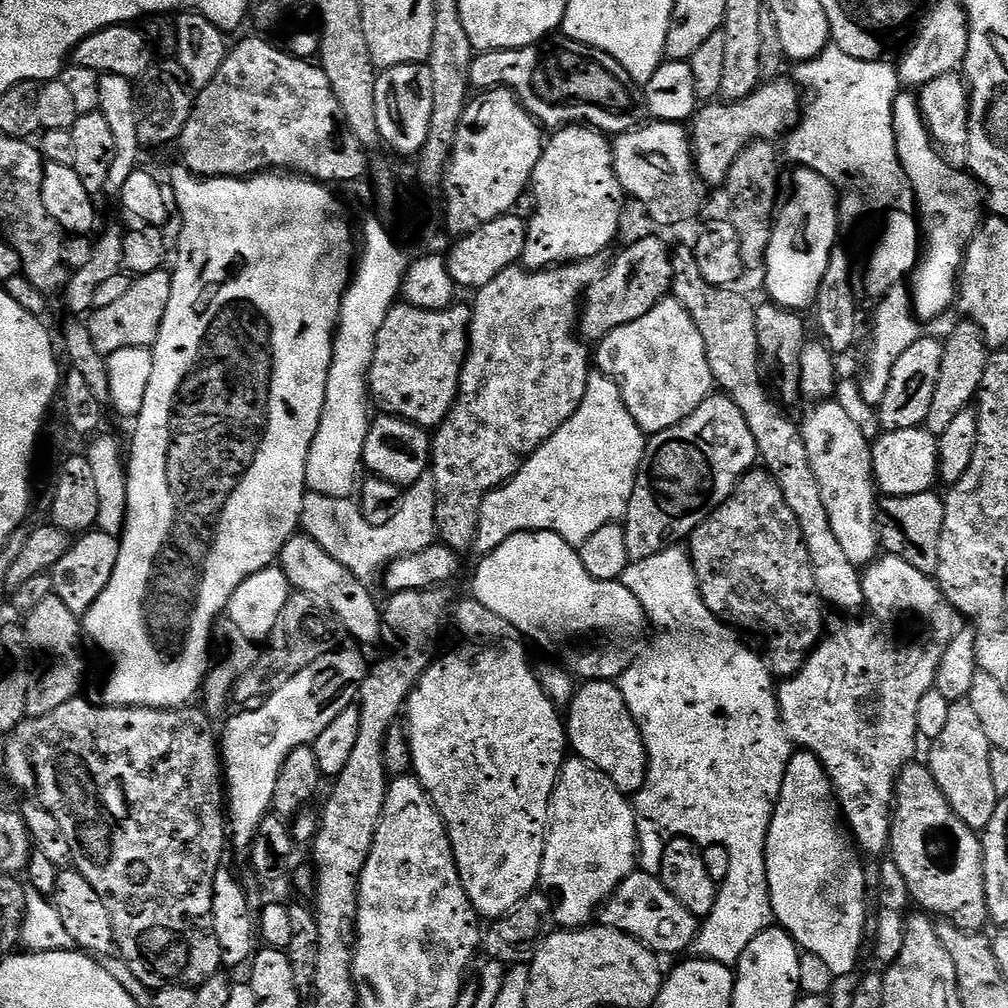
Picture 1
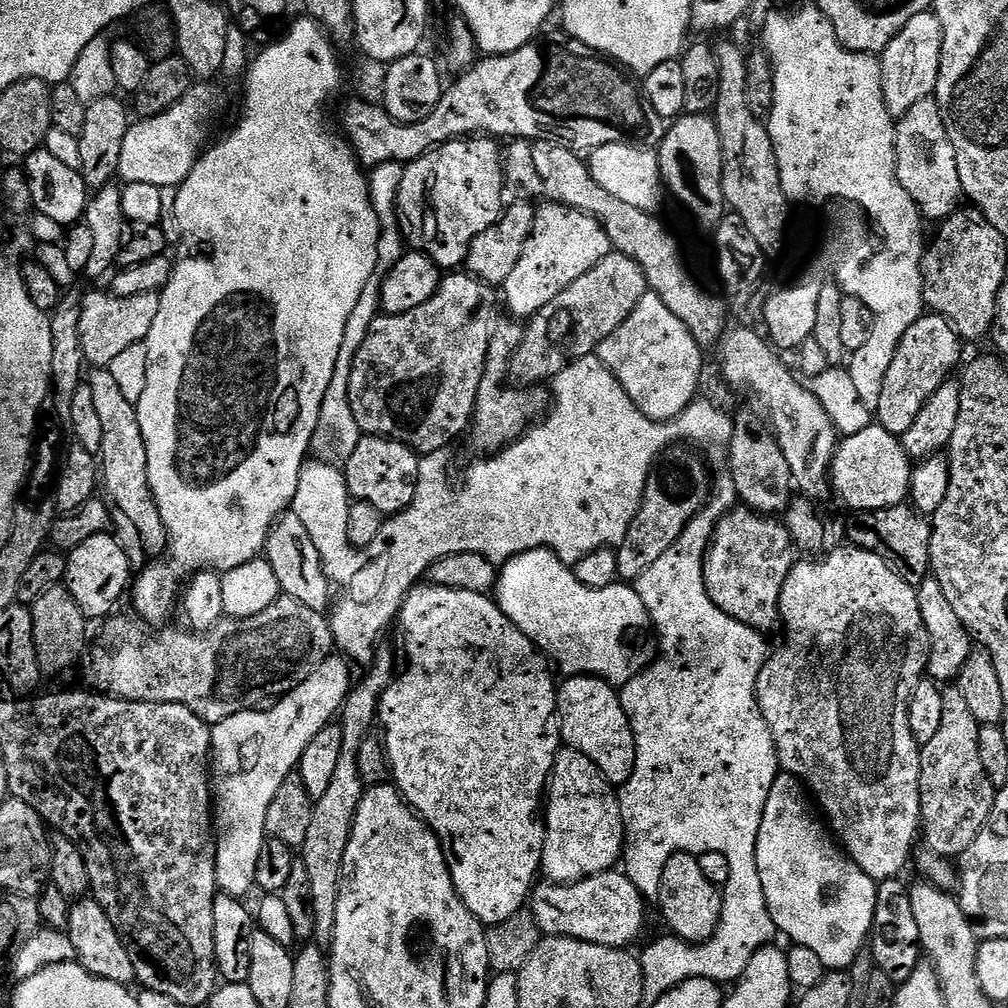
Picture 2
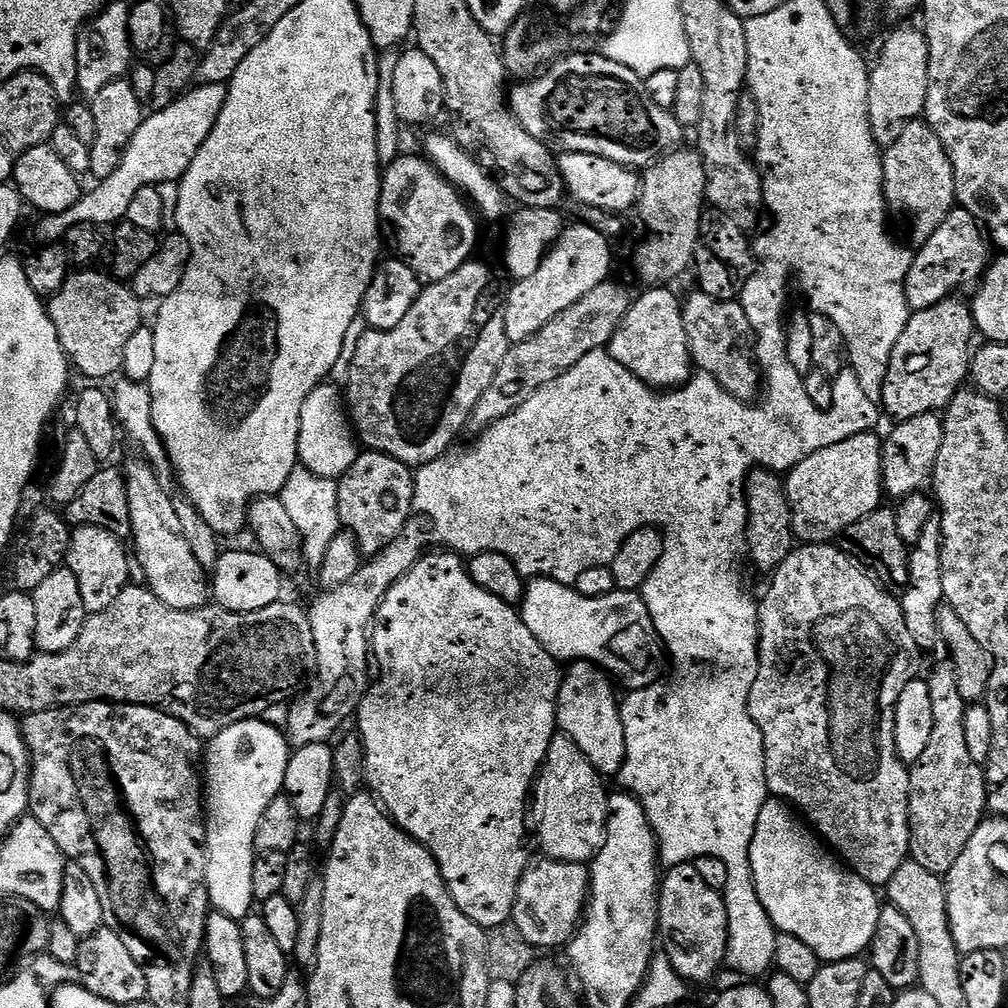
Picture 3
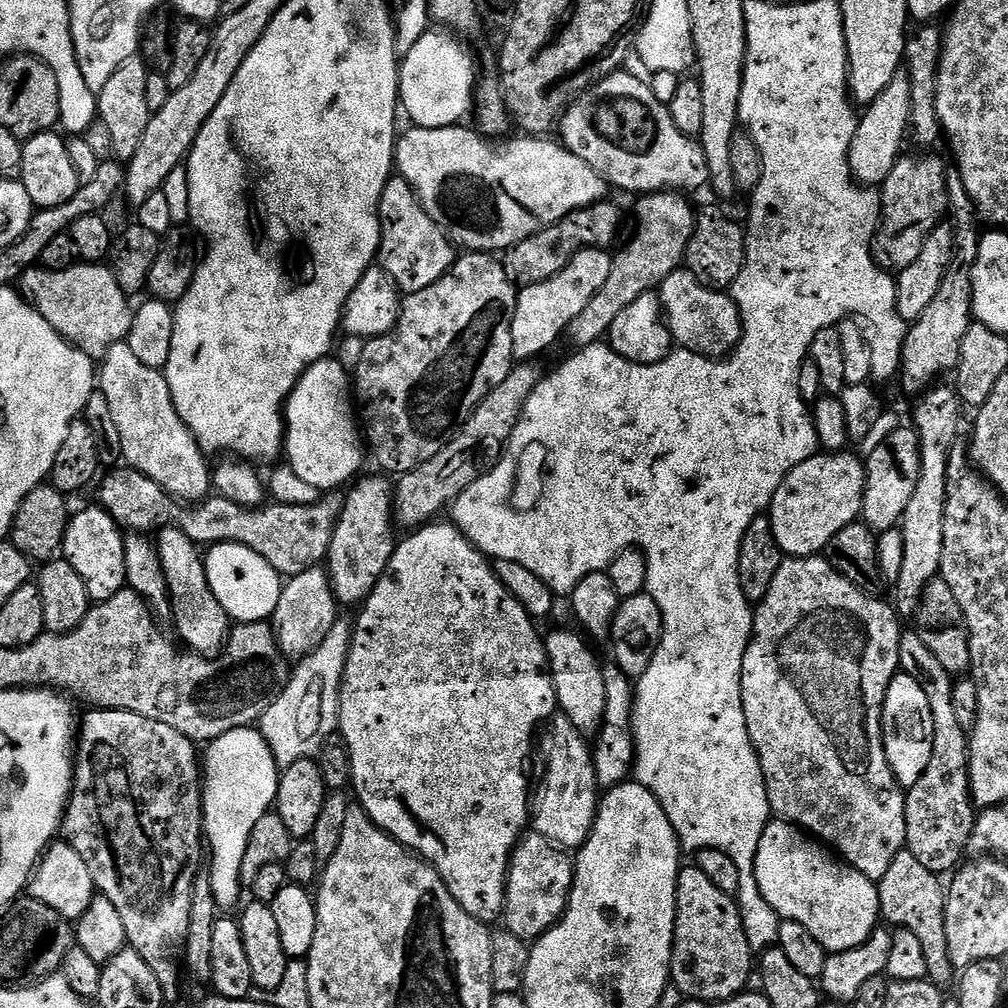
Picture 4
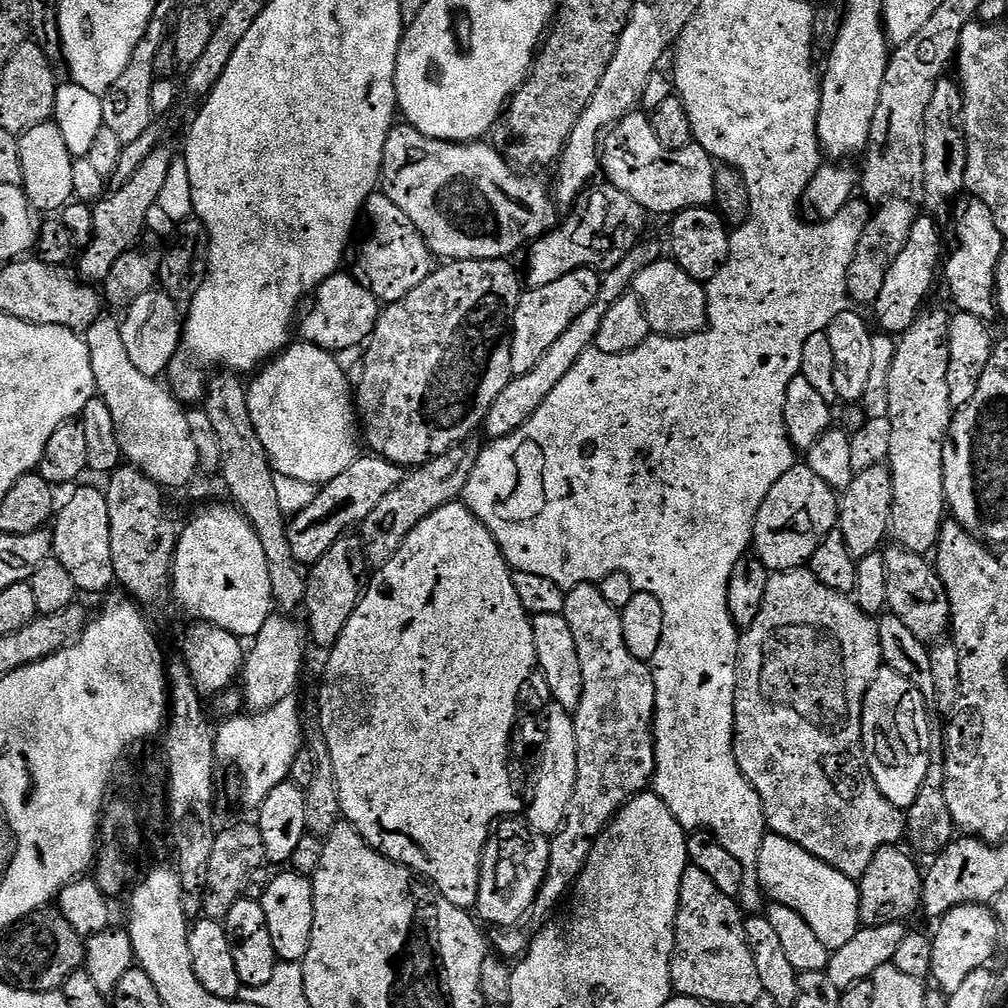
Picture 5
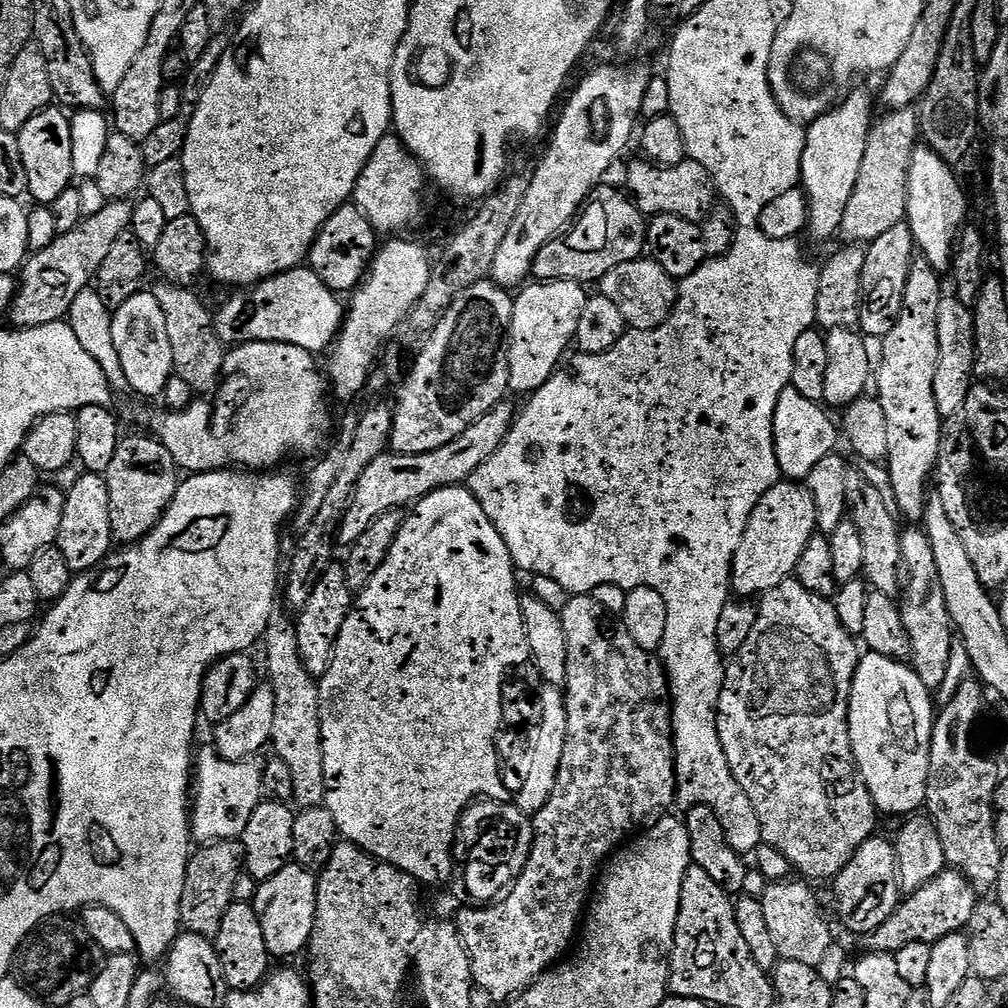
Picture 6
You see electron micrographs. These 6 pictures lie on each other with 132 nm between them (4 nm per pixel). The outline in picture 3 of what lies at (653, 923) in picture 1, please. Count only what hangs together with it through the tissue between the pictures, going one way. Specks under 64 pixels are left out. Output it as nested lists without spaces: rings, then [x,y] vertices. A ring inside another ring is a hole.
[[[540,858],[540,861],[533,863],[520,879],[518,894],[514,902],[512,920],[518,926],[522,938],[530,942],[533,948],[543,950],[543,948],[560,948],[571,941],[576,935],[586,911],[586,905],[590,899],[590,868],[588,864],[567,864],[561,860],[550,860]]]

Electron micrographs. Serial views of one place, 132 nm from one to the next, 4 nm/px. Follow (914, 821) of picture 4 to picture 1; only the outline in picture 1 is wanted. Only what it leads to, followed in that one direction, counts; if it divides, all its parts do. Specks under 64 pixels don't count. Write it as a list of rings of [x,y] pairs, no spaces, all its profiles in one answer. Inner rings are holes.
[[[967,698],[957,700],[950,706],[950,715],[946,727],[938,738],[930,741],[926,763],[930,774],[934,774],[934,782],[938,782],[938,790],[946,794],[946,802],[966,822],[966,826],[983,830],[990,826],[990,818],[994,818],[994,810],[998,797],[994,790],[994,782],[990,778],[990,754],[992,747],[982,730],[974,706]]]

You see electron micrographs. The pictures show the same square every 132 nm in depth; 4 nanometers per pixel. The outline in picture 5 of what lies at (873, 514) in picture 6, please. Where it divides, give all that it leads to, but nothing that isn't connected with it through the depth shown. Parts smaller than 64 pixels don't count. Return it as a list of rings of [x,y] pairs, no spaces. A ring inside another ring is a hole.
[[[899,546],[883,549],[888,578],[887,611],[902,618],[910,630],[922,641],[936,642],[949,631],[952,607],[946,594],[946,586],[931,563],[919,552],[911,552]]]

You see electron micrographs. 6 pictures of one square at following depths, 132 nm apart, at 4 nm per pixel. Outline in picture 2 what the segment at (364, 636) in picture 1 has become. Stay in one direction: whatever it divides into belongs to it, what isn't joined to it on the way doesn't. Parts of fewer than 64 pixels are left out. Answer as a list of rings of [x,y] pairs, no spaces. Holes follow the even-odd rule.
[[[290,510],[274,523],[265,544],[264,558],[274,570],[274,578],[278,578],[283,595],[302,602],[302,606],[310,606],[315,612],[324,612],[329,607],[330,581],[321,566],[321,556],[314,542],[310,541],[306,526]]]

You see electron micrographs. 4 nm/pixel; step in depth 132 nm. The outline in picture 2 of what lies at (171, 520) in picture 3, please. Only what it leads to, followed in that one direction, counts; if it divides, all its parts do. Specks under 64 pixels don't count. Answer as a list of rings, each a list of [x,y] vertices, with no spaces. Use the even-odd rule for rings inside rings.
[[[92,368],[87,373],[86,383],[90,386],[90,394],[94,394],[94,407],[102,425],[102,446],[98,456],[102,461],[103,491],[104,488],[108,491],[115,511],[126,514],[134,522],[147,555],[163,557],[168,547],[168,535],[148,485],[146,442],[142,438],[142,426],[138,426],[136,406],[126,400],[108,368]]]

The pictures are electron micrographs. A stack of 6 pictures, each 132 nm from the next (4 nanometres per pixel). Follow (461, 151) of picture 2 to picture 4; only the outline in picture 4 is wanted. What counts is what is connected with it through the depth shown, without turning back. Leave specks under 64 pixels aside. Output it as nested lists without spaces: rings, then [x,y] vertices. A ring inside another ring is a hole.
[[[392,175],[380,199],[379,267],[384,269],[401,293],[411,294],[438,282],[438,278],[450,271],[457,259],[458,252],[452,241],[424,212],[411,186],[400,175]]]

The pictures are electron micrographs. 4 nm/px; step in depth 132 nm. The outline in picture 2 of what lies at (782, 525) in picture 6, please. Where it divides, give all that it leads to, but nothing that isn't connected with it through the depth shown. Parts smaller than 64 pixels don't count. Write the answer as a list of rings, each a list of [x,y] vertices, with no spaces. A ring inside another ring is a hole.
[[[879,423],[839,441],[830,469],[830,488],[844,499],[853,513],[877,512],[905,503],[912,491],[913,461],[906,454],[901,437],[890,434]]]

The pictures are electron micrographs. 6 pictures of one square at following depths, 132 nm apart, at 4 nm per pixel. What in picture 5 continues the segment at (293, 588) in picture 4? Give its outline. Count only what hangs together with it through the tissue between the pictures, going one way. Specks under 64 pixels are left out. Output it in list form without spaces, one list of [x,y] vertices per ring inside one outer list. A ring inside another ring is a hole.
[[[280,614],[269,616],[262,630],[251,641],[252,648],[250,644],[242,669],[242,691],[249,713],[266,711],[295,693],[300,671],[304,668],[304,651],[310,648],[310,636],[303,623],[295,624],[292,620],[295,619],[285,618]]]

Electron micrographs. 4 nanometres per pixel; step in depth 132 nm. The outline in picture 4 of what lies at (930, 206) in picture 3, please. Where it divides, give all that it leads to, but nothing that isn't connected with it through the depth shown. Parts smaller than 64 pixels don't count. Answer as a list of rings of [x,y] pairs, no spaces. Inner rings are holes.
[[[901,155],[894,170],[879,185],[882,223],[872,241],[872,256],[889,274],[905,272],[922,254],[924,243],[937,231],[936,223],[945,219],[948,210],[948,180],[946,168],[924,156]]]

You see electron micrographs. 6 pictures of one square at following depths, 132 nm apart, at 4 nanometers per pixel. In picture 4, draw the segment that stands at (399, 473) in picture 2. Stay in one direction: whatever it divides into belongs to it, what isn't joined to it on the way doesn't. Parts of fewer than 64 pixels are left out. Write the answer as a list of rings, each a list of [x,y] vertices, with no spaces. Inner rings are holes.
[[[380,476],[357,479],[347,489],[344,509],[330,542],[326,571],[328,580],[332,583],[332,592],[341,605],[363,605],[388,568],[398,543],[397,529],[394,527],[394,484],[391,479]]]

